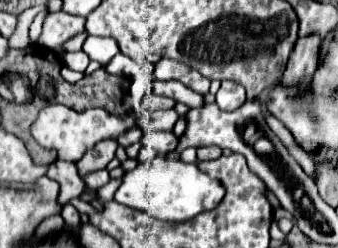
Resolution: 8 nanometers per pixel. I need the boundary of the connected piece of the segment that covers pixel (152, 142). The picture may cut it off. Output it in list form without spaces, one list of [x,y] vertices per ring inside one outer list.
[[[148,132],[142,136],[142,144],[152,148],[156,154],[168,154],[178,144],[174,132]]]

